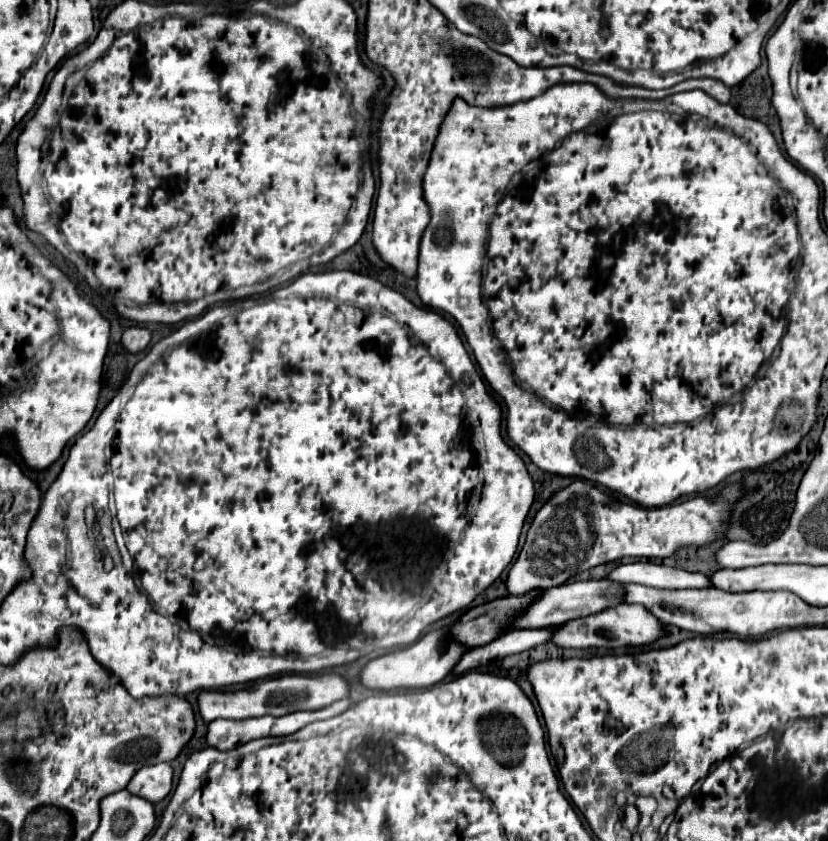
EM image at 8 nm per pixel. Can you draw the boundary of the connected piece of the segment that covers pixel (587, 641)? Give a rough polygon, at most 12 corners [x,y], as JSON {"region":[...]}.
{"region":[[615,605],[559,625],[567,649],[647,645],[663,633],[643,605]]}

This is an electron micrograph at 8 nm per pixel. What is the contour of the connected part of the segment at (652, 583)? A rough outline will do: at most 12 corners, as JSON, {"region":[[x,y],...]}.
{"region":[[655,563],[615,567],[609,581],[657,589],[701,589],[709,577]]}

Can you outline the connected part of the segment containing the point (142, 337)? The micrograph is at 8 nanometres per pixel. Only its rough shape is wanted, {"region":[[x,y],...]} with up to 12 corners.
{"region":[[143,327],[123,331],[121,345],[129,353],[141,353],[149,345],[149,331]]}

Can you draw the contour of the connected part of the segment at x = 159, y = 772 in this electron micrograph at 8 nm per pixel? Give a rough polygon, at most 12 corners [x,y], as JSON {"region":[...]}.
{"region":[[169,763],[141,767],[127,789],[151,803],[173,785]]}

